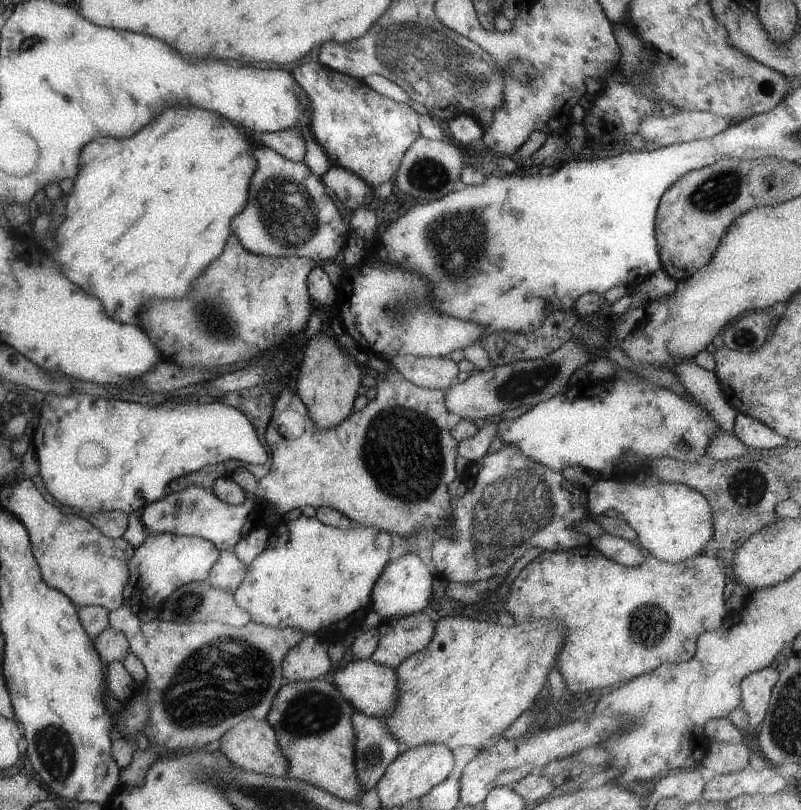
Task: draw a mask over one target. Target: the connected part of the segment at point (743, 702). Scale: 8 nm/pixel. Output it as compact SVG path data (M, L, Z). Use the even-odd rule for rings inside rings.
M769 666L745 675L740 682L740 705L748 716L748 728L763 720L771 689L778 679L776 669Z

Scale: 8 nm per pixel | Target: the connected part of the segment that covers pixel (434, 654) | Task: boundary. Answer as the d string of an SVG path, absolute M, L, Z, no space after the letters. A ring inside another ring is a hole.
M462 615L442 617L434 626L431 640L394 668L396 703L384 718L386 729L408 748L442 744L452 751L463 745L477 748L489 738L499 738L537 696L547 676L545 670L555 667L553 656L563 640L563 630L559 621L545 618L529 622L524 617L505 628L500 623L478 622Z

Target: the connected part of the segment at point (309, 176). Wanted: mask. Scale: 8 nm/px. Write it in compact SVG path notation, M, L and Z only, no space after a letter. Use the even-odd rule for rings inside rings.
M254 144L252 155L256 169L251 175L247 202L230 222L230 232L238 238L241 246L247 252L266 257L307 257L313 262L332 262L339 258L351 230L321 179L304 165L304 161L288 161L269 147Z

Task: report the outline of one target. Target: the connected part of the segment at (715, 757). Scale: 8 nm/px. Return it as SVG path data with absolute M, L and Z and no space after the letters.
M712 742L703 752L699 766L711 770L715 775L740 771L749 767L749 753L750 750L741 743L730 745Z

